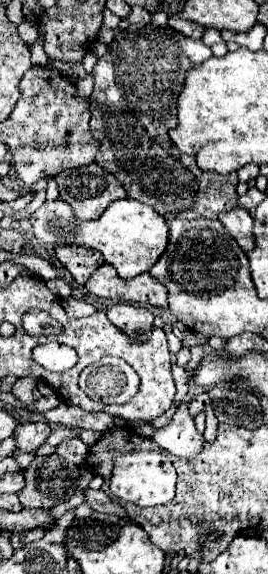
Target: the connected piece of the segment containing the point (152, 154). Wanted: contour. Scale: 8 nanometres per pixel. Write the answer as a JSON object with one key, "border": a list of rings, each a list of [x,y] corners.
{"border":[[[129,26],[115,34],[115,40],[109,44],[105,56],[99,58],[93,68],[93,94],[91,94],[91,132],[99,140],[101,150],[95,156],[95,162],[115,174],[115,178],[125,186],[129,198],[149,204],[165,220],[171,218],[217,218],[223,212],[229,212],[237,206],[237,174],[221,176],[213,172],[201,172],[195,166],[191,156],[183,156],[175,150],[169,140],[167,130],[177,126],[177,94],[185,80],[185,72],[205,58],[211,56],[211,50],[201,40],[185,38],[169,26]]]}

